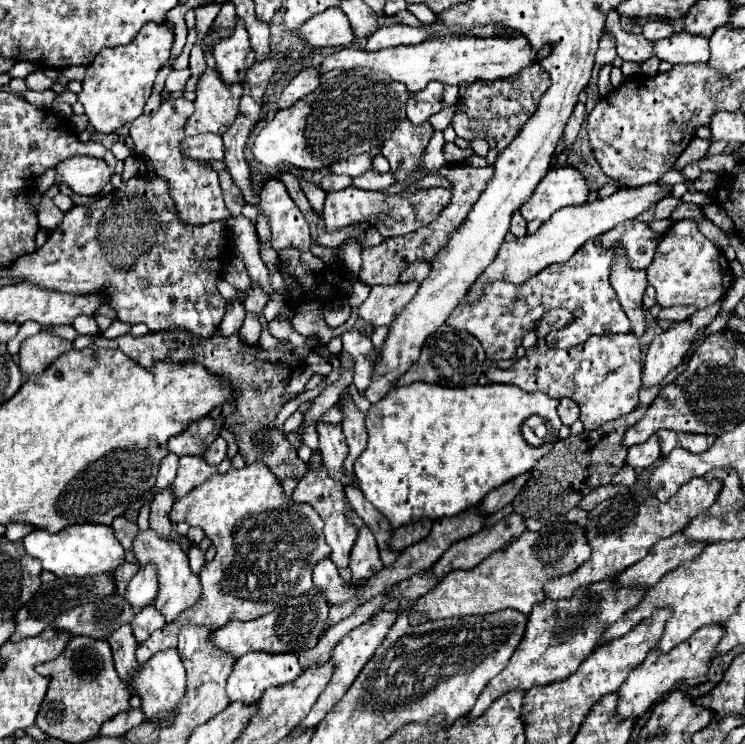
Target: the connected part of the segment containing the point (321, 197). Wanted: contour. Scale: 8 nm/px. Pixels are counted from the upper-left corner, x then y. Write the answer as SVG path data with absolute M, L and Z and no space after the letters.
M300 180L300 186L307 196L311 207L316 212L322 212L324 208L326 192L318 185L312 184L305 180Z

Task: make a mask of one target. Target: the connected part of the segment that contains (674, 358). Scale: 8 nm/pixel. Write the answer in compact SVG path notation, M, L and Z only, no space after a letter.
M715 304L715 308L709 308L707 312L695 312L685 322L675 324L671 330L659 334L649 344L643 364L643 388L659 386L665 376L683 362L697 330L715 320L715 316L719 314L719 306L721 304Z

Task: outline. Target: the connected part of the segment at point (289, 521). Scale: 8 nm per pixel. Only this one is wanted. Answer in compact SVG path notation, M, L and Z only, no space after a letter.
M253 462L239 470L231 468L225 474L213 474L199 488L193 488L189 494L173 502L169 520L175 524L187 522L189 526L203 528L217 548L217 554L213 562L207 562L203 566L203 572L199 574L203 586L201 598L191 608L183 610L173 624L165 624L163 628L155 630L147 642L139 644L135 652L139 664L145 664L153 654L161 650L177 648L177 634L181 626L197 624L207 626L213 632L231 620L255 620L267 612L281 608L289 598L301 596L303 592L307 592L307 588L313 588L311 568L331 552L331 548L327 548L323 540L323 520L319 518L319 514L309 504L299 504L297 510L297 504L285 496L281 482L263 462Z

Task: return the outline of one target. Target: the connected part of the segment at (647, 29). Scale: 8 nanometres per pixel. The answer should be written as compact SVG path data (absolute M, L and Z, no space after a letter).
M651 20L643 26L643 36L647 40L659 40L659 38L667 38L669 34L673 34L673 26L665 20Z

